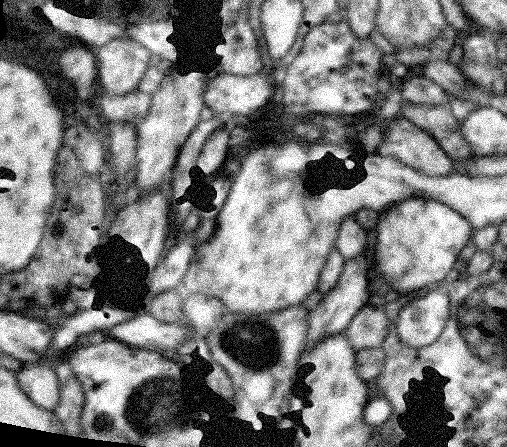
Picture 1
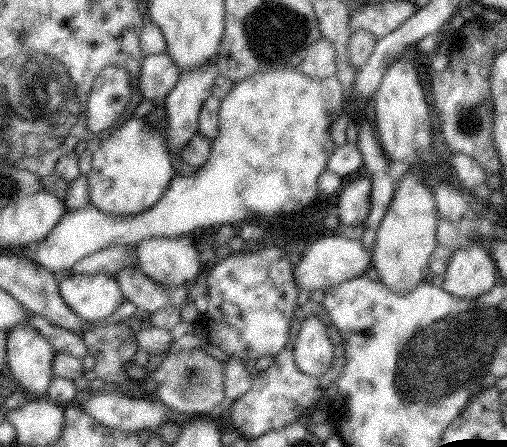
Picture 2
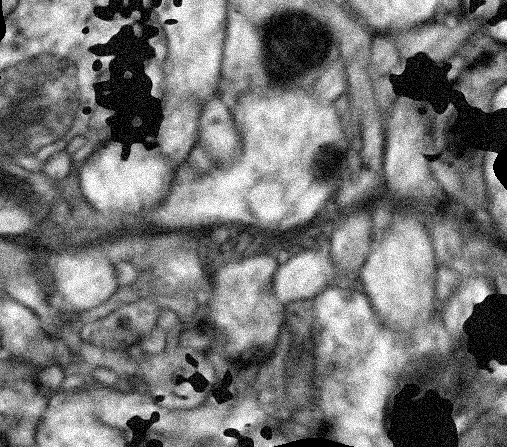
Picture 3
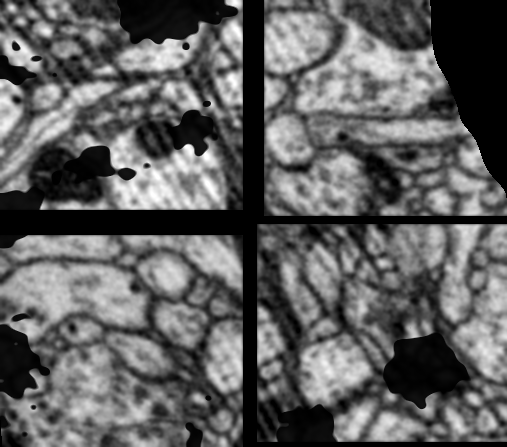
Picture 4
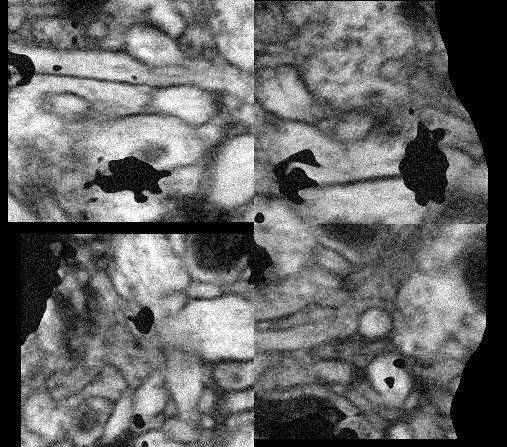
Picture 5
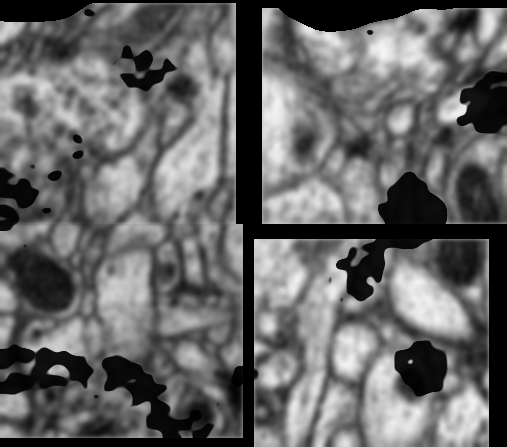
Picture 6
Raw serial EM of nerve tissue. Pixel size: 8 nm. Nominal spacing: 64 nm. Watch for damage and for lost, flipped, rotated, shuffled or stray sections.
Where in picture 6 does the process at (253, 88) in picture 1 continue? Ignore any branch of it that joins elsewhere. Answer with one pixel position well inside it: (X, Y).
(268, 376)

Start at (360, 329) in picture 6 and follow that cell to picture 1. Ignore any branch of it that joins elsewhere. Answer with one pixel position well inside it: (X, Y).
(212, 154)

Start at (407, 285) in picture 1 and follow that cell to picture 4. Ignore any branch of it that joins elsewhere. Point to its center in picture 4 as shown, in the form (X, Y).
(235, 352)

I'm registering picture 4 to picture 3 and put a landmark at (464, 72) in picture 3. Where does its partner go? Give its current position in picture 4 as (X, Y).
(47, 14)

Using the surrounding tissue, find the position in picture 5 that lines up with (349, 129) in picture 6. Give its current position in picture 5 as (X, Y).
(364, 272)

